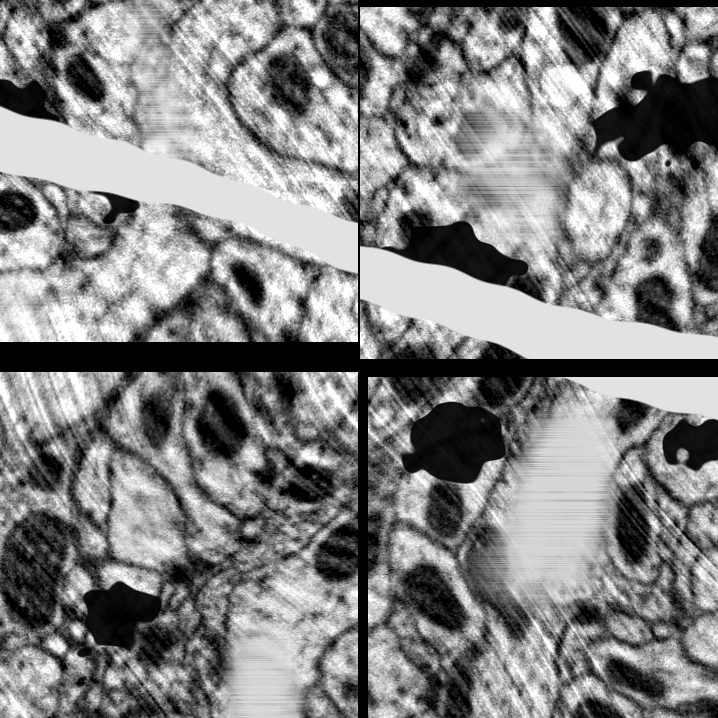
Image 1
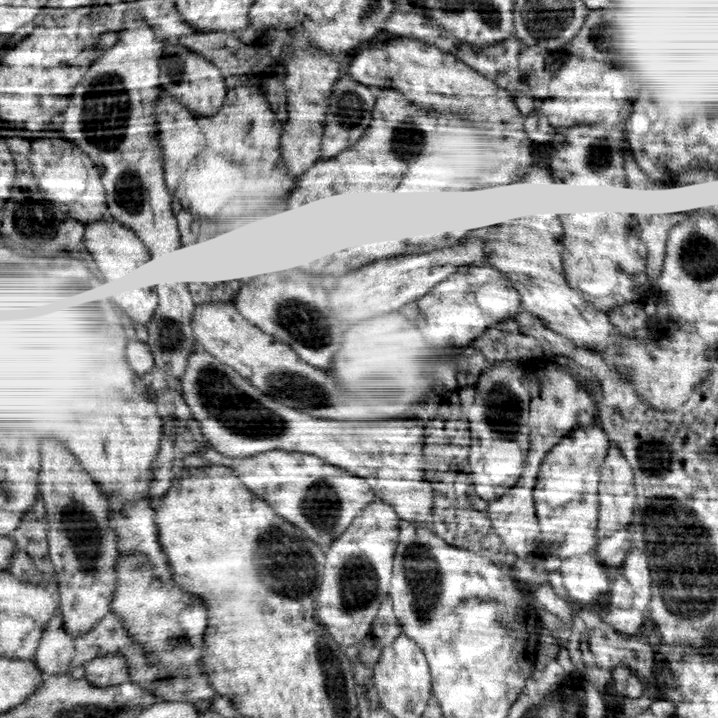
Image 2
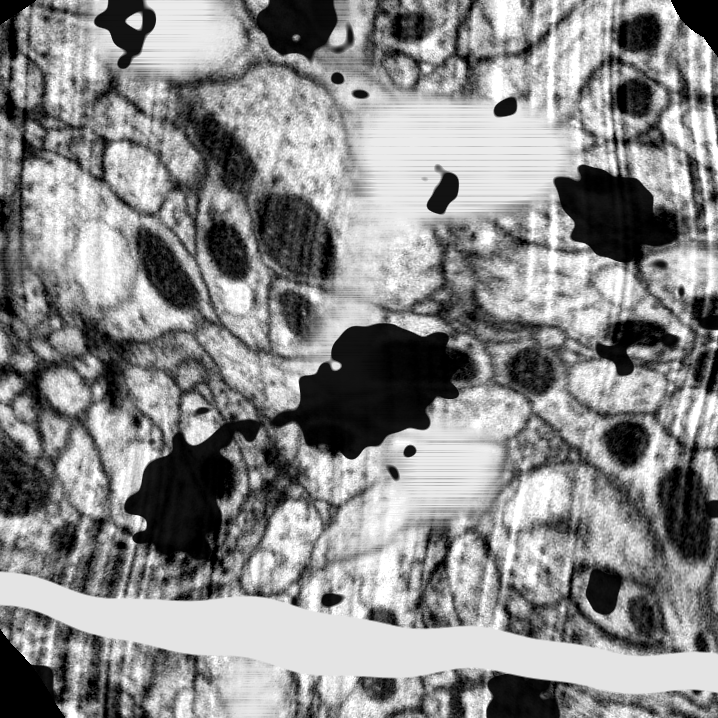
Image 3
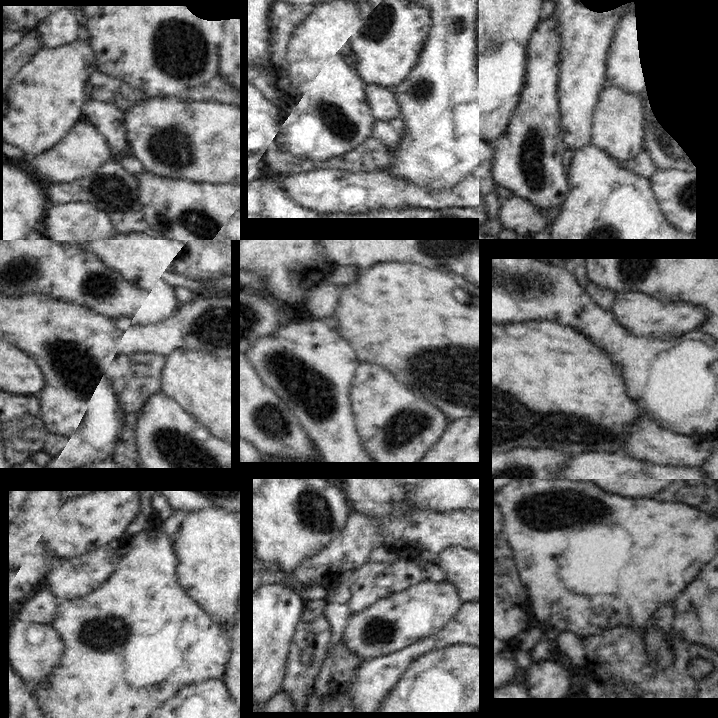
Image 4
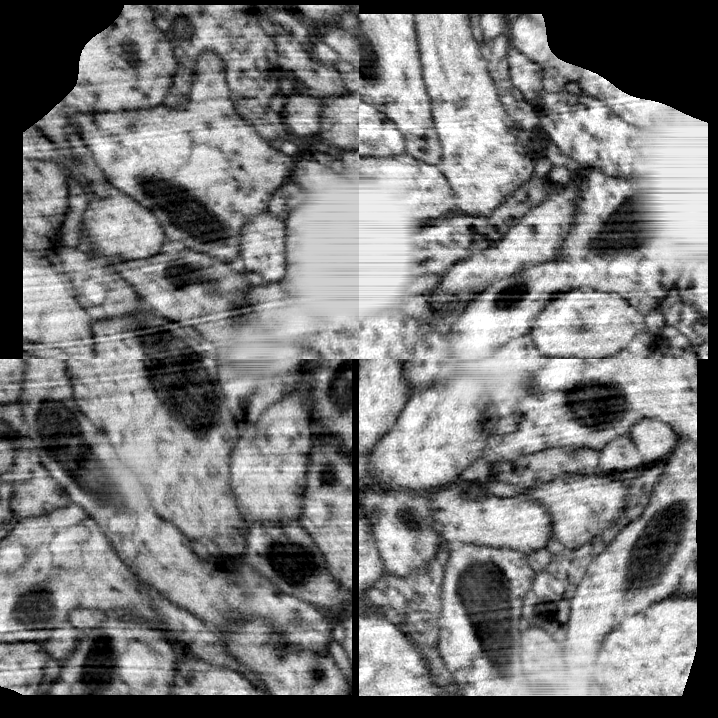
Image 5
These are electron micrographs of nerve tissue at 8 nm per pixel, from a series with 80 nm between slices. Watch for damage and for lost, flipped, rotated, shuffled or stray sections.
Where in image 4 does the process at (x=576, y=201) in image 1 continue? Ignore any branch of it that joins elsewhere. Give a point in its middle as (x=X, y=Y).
(x=155, y=263)

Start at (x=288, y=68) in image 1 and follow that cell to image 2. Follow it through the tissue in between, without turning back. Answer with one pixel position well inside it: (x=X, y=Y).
(x=361, y=181)

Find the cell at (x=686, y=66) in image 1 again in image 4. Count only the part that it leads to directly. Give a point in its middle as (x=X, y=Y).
(x=83, y=150)

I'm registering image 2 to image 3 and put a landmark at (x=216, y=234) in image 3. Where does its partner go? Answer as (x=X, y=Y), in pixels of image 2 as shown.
(x=359, y=594)

